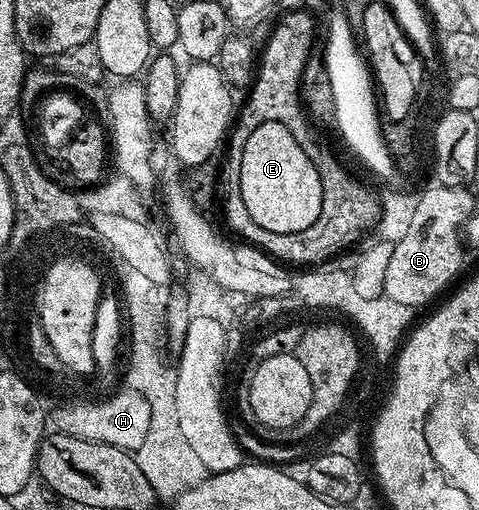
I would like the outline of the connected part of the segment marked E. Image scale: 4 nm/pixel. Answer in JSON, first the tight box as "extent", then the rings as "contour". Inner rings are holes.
{"extent":[241,122,320,233],"contour":[[[278,122],[259,124],[247,136],[241,161],[241,191],[251,220],[273,233],[302,231],[320,214],[319,174],[295,137]]]}

